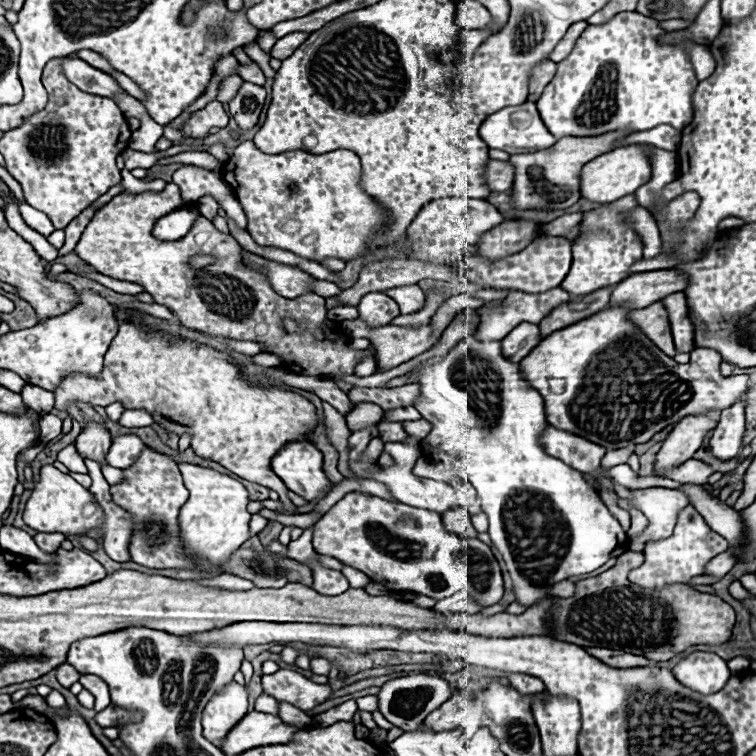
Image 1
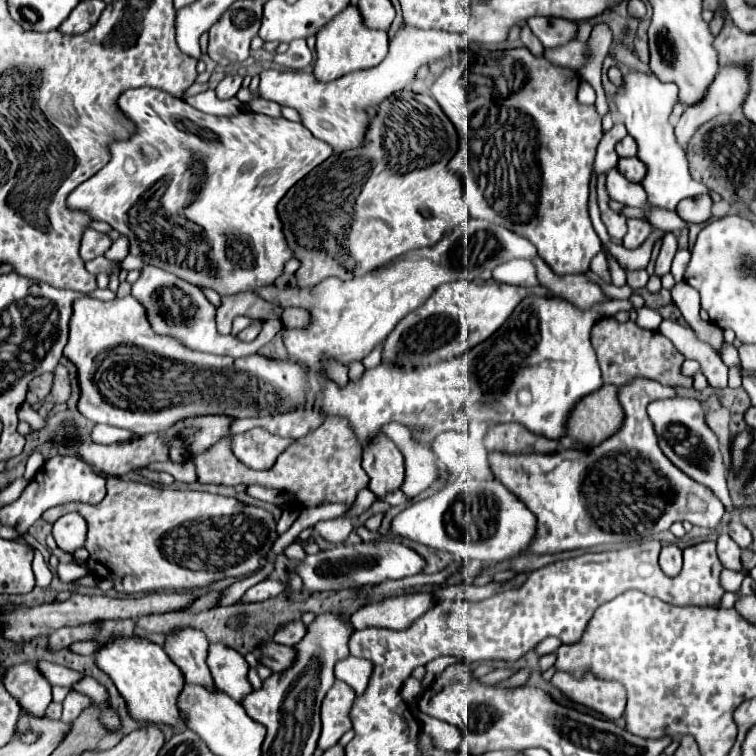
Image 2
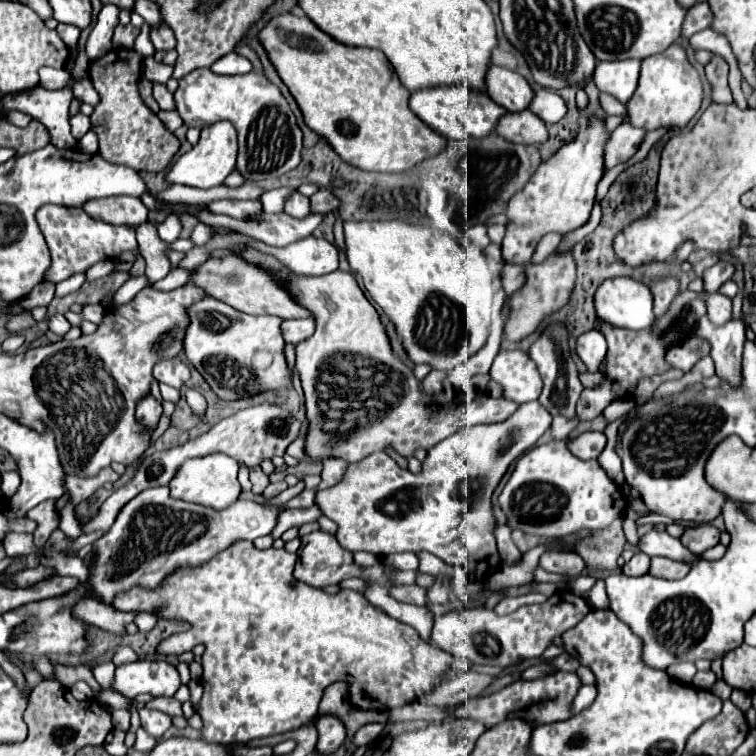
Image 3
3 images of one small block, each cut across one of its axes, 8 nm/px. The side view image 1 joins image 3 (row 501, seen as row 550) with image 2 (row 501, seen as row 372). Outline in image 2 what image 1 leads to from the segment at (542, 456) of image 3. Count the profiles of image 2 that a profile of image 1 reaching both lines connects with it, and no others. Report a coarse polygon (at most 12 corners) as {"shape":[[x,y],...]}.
{"shape":[[458,480],[390,534],[456,560],[502,562],[536,518],[496,480]]}

